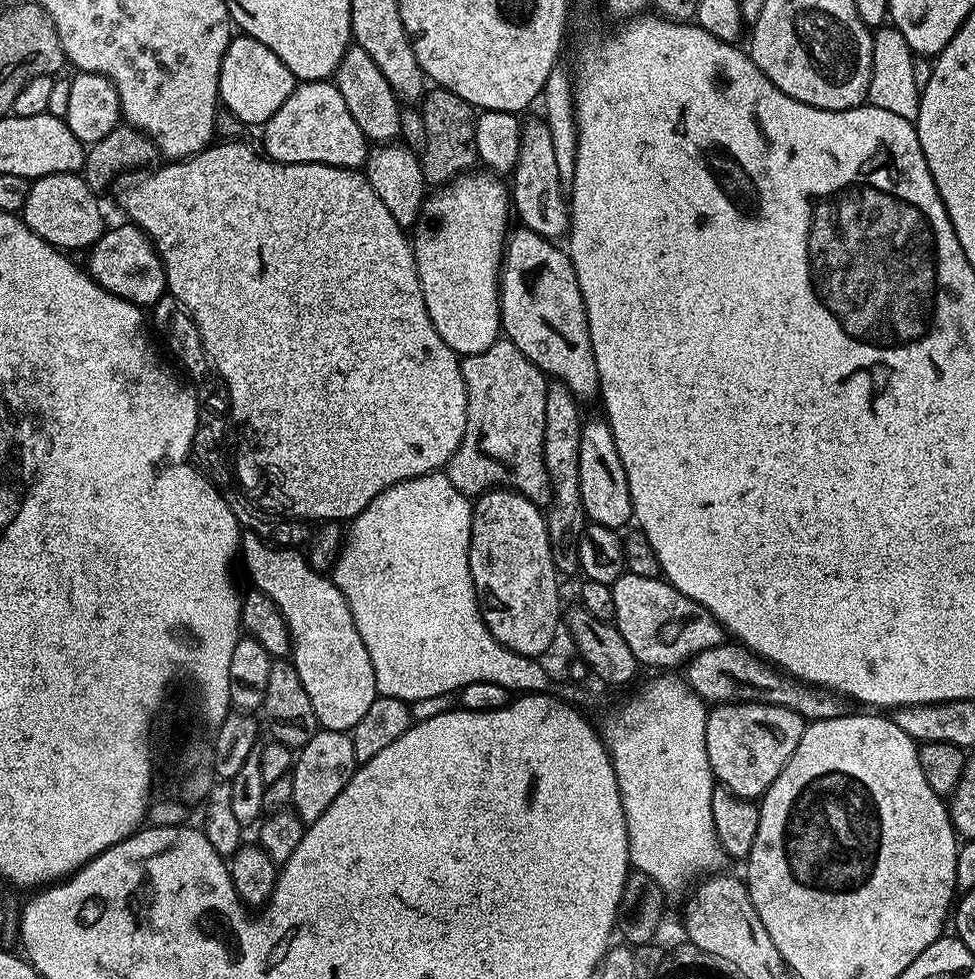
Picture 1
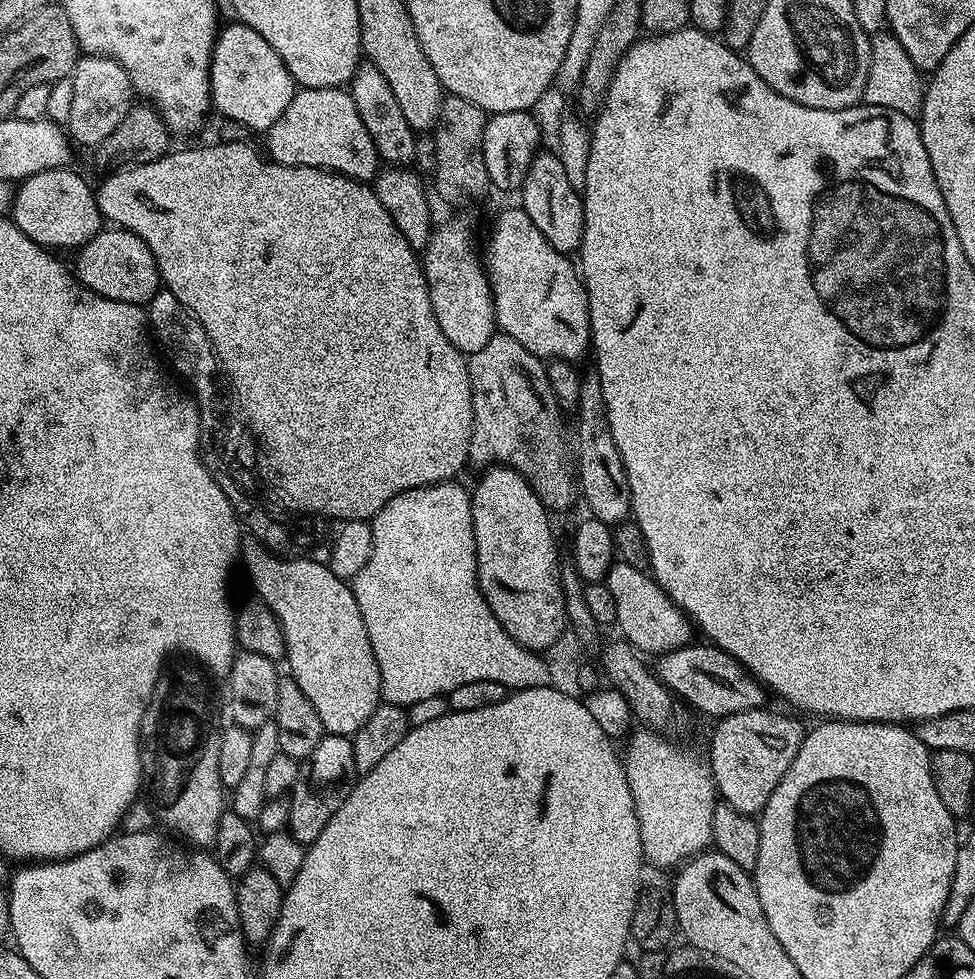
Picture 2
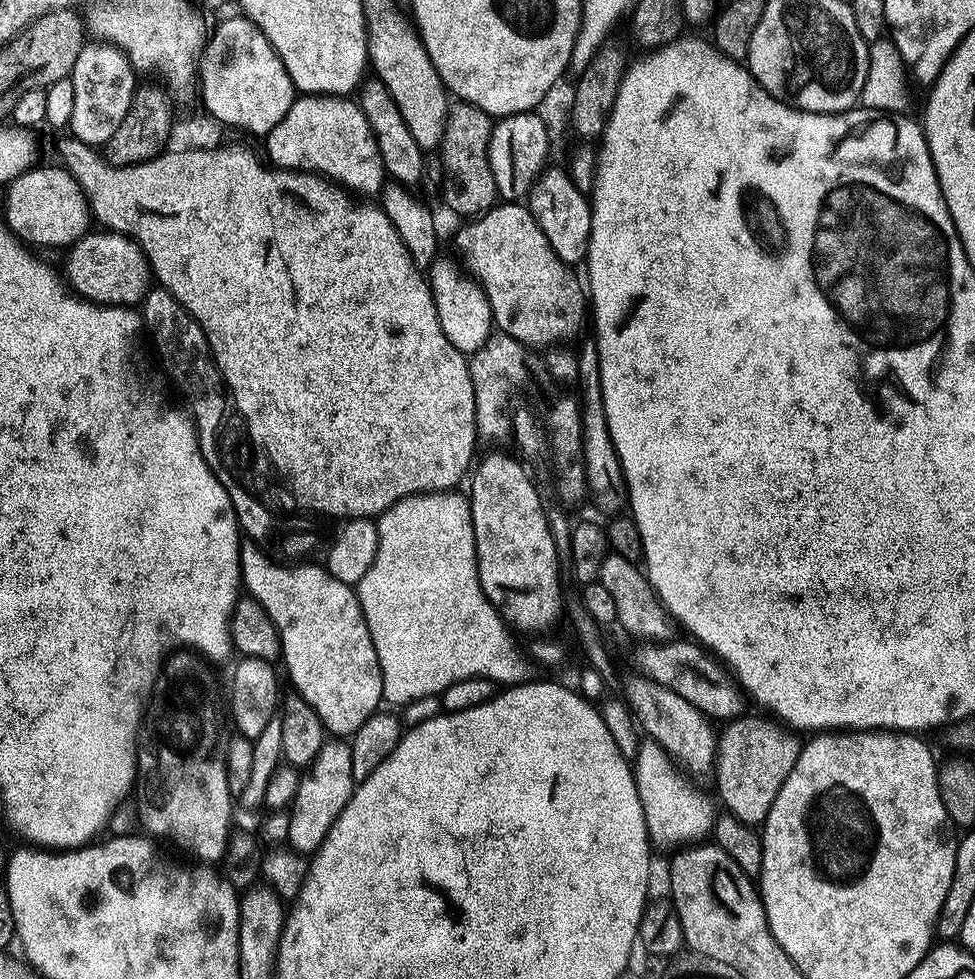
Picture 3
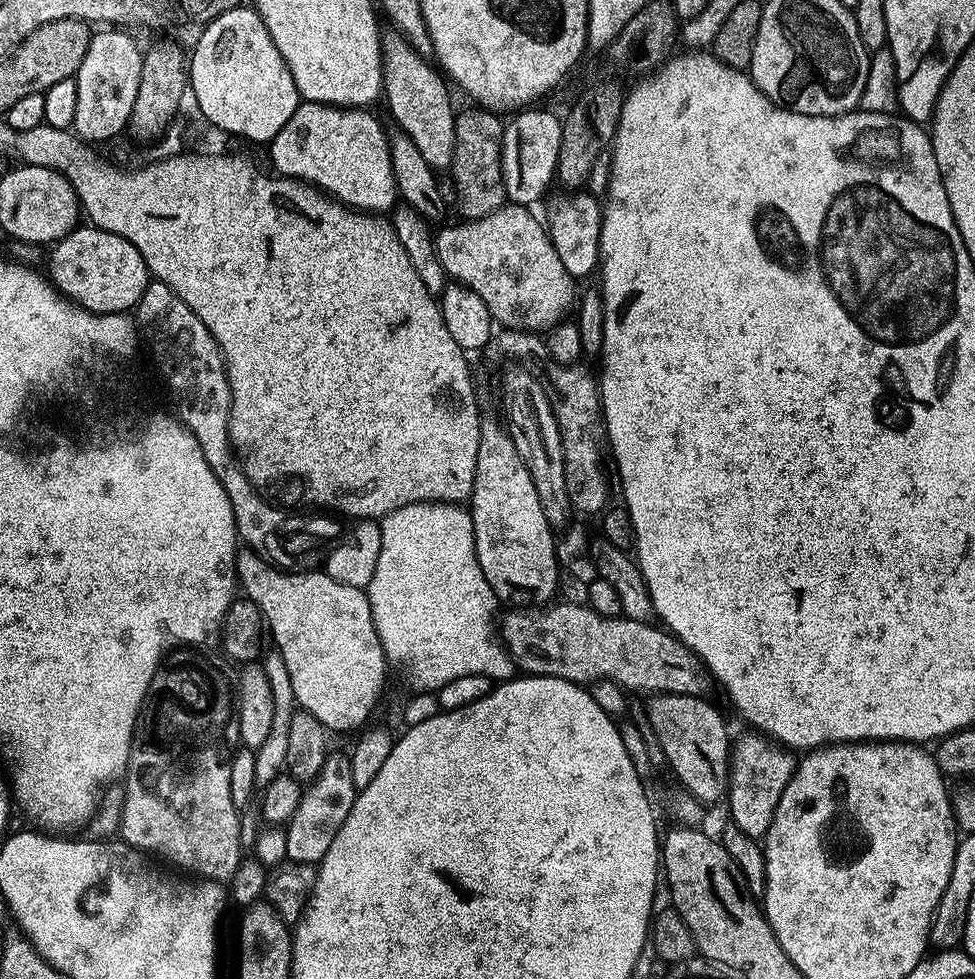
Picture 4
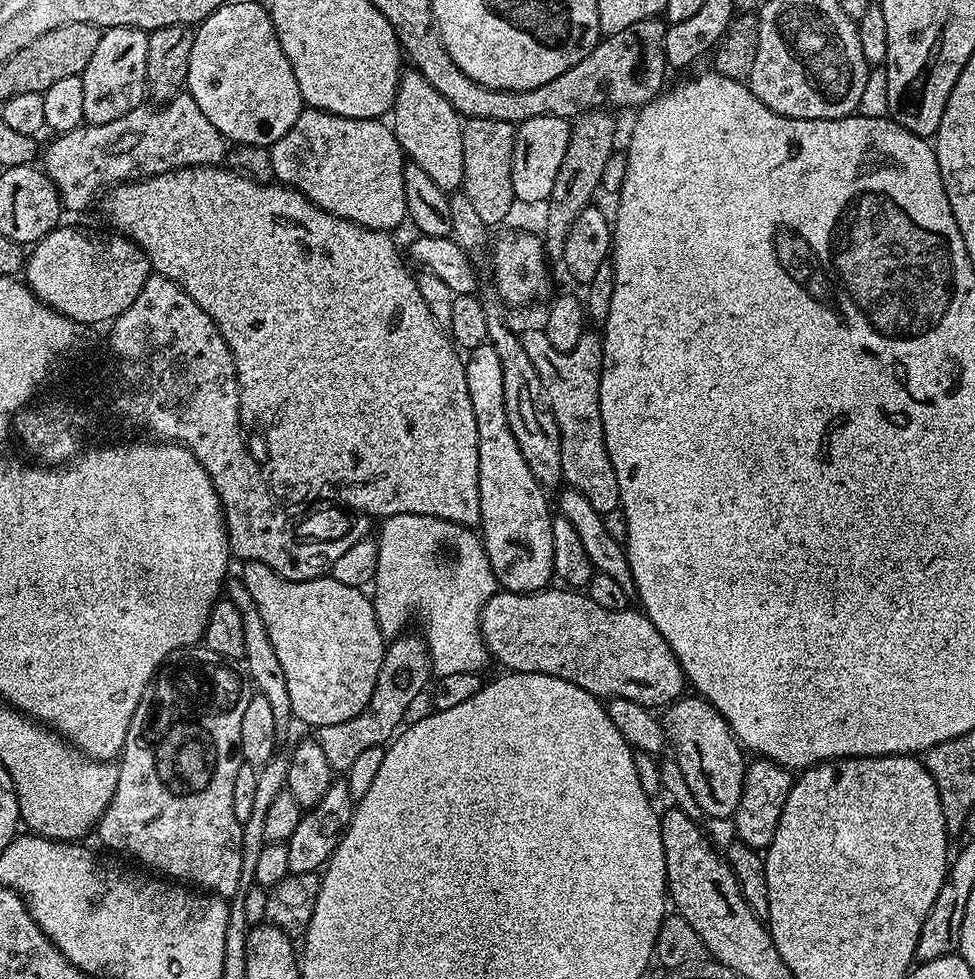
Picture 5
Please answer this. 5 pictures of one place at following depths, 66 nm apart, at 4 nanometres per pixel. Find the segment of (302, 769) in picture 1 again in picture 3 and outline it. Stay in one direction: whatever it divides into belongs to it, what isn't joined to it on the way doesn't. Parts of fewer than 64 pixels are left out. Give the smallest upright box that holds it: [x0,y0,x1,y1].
[287,738,358,854]

